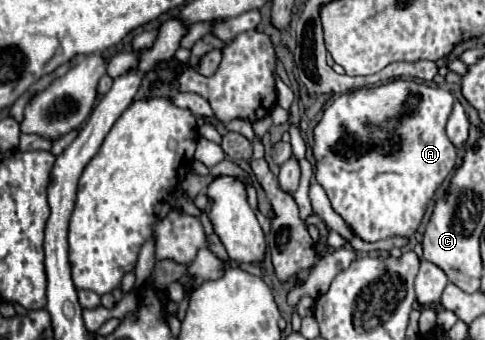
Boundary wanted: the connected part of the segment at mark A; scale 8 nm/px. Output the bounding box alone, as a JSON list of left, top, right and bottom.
[313,79,457,243]

